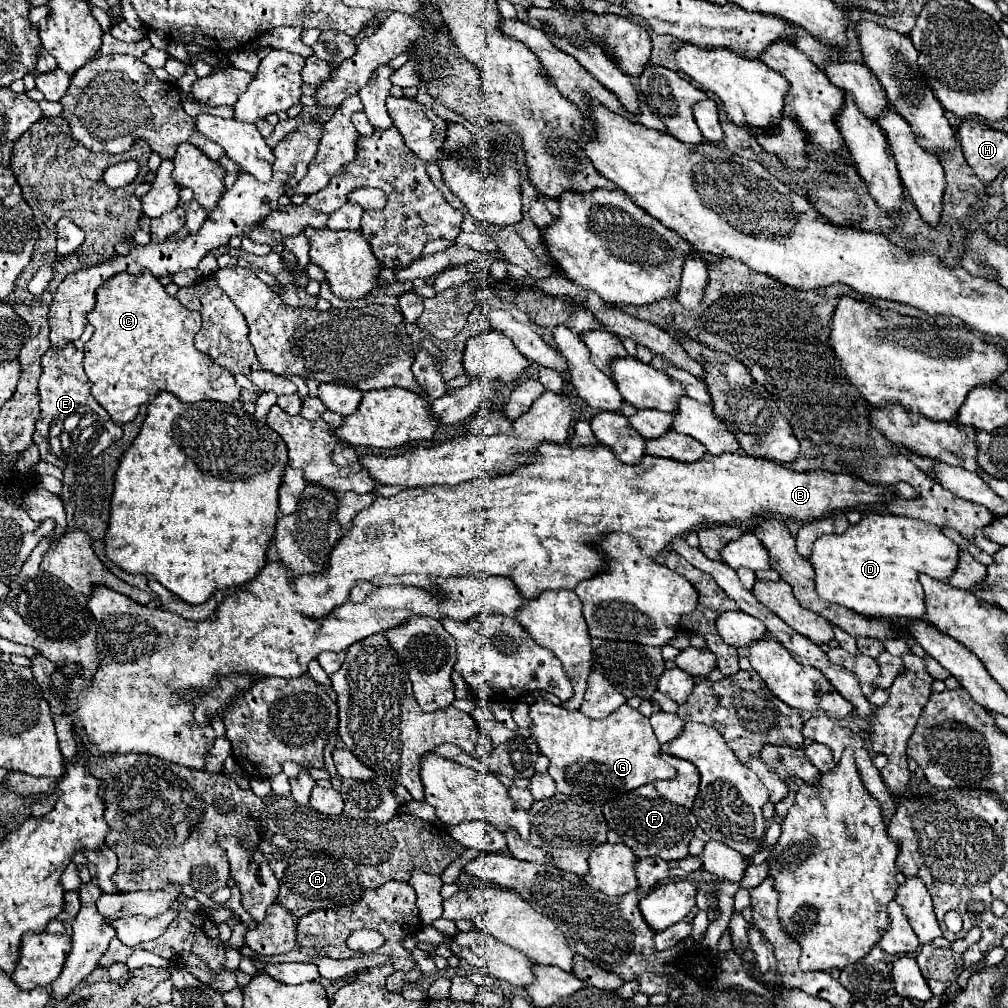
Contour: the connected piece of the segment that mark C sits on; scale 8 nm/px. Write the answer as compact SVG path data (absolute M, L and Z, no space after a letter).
M117 274L111 280L105 280L97 288L97 302L91 312L87 312L87 322L95 328L93 338L85 344L85 372L93 382L91 394L93 398L109 412L113 422L125 424L131 422L139 408L147 404L157 392L171 392L179 400L193 404L199 400L217 400L225 404L233 404L239 398L241 388L237 386L233 374L229 370L215 364L207 354L199 352L193 346L193 338L201 328L201 314L185 308L177 298L169 296L161 282L151 274Z

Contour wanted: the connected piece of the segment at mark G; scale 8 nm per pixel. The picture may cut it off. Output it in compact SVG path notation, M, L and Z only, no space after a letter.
M539 698L531 704L529 716L533 720L531 734L541 754L549 758L549 776L555 780L557 792L561 794L579 796L603 806L607 800L651 784L653 780L675 778L675 768L661 760L661 744L655 740L649 718L627 704L603 720L593 720L579 710L569 710Z

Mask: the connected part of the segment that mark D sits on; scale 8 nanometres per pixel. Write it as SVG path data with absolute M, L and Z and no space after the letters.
M871 514L843 534L821 536L811 554L817 594L833 604L855 610L865 618L923 618L925 594L917 580L919 572L947 582L957 566L959 546L939 526L923 520Z

